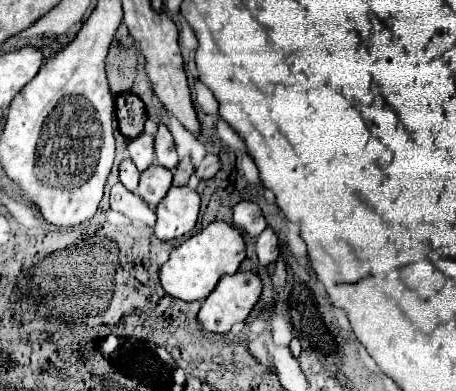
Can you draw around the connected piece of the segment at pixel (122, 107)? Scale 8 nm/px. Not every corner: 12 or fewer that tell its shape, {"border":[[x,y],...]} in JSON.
{"border":[[135,94],[117,98],[119,130],[127,138],[143,132],[145,104]]}

